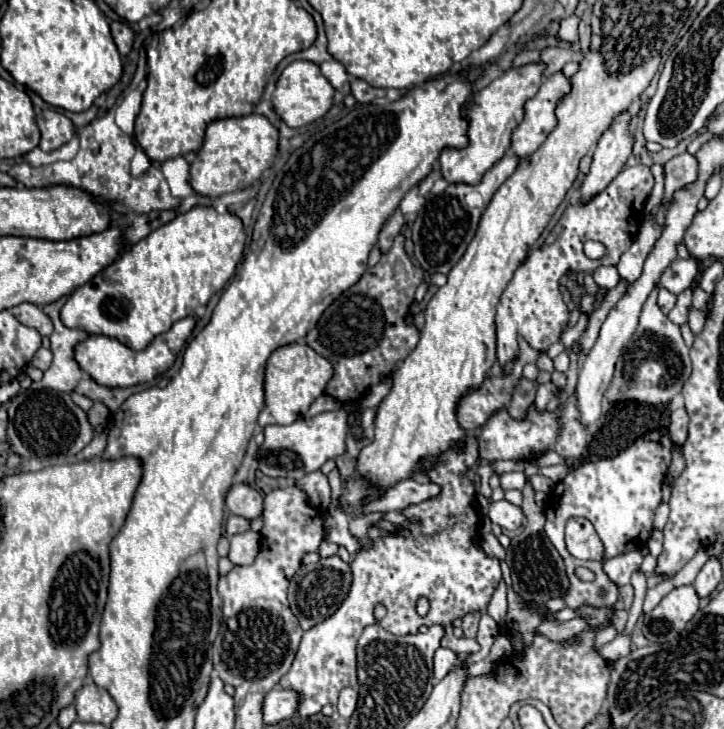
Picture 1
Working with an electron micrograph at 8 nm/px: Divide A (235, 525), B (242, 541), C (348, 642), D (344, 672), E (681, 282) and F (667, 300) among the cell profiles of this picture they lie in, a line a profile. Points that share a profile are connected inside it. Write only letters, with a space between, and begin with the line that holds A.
A
B
C D
E
F

